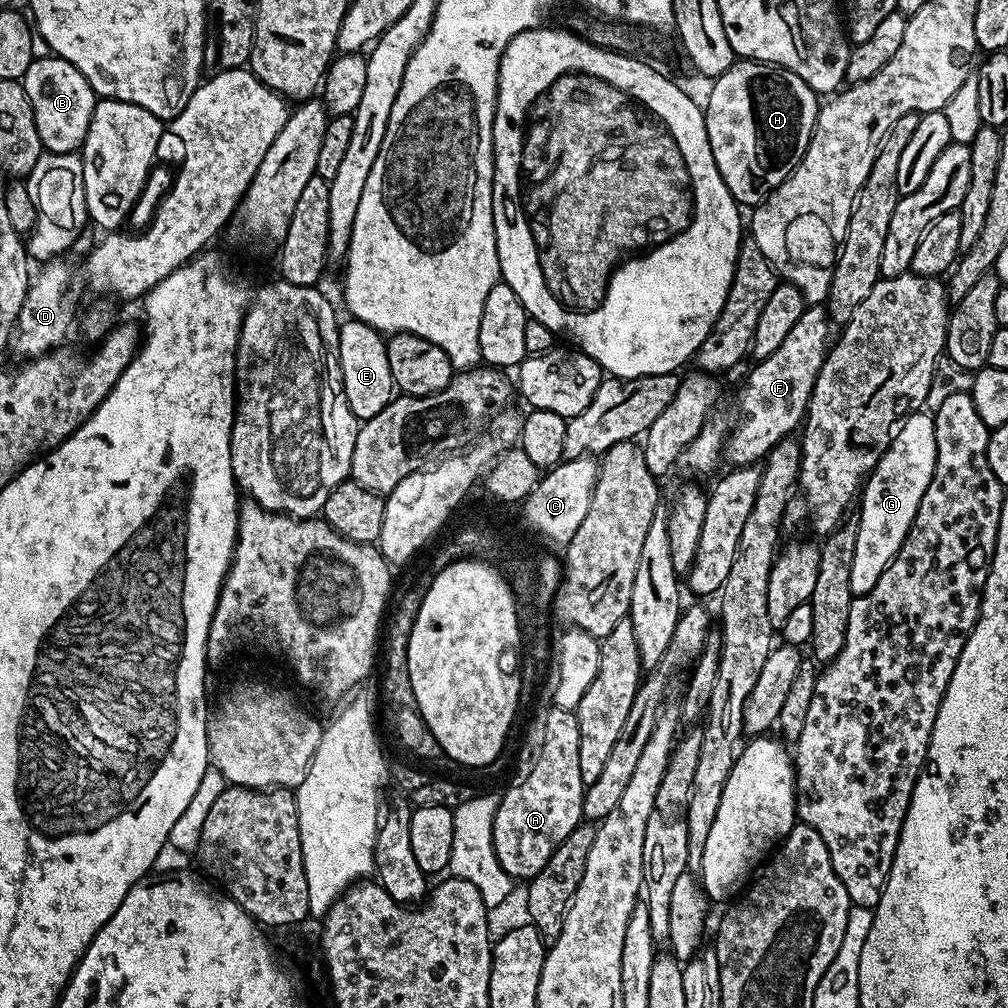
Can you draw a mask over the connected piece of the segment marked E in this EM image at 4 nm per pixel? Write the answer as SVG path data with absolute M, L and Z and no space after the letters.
M351 318L345 319L339 328L339 360L342 370L343 392L346 394L347 405L357 420L363 422L380 414L386 405L394 398L396 387L393 382L393 374L390 372L390 362L385 337L370 327L368 323Z

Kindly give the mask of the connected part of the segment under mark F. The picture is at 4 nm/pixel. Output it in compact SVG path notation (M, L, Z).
M805 307L802 318L798 318L790 334L786 334L782 346L778 346L770 358L759 361L756 369L745 378L744 389L740 392L740 412L744 417L731 425L724 444L723 459L727 463L729 460L729 465L752 466L763 461L777 442L789 439L795 433L792 431L801 427L816 375L828 357L831 327L827 307Z

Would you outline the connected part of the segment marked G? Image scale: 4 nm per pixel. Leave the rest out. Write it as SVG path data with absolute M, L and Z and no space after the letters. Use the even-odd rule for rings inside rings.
M928 410L911 412L909 416L905 416L895 429L890 446L882 454L875 470L869 474L868 479L862 485L862 491L858 497L860 517L855 521L858 526L858 542L854 542L854 563L850 565L850 590L853 597L874 590L878 578L882 578L882 574L890 566L890 562L899 554L900 548L904 545L904 540L912 528L912 523L916 521L922 494L926 494L926 486L930 486L930 478L934 474L936 465L935 421L935 415Z

